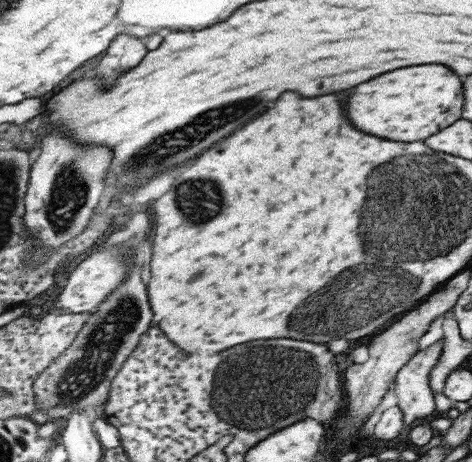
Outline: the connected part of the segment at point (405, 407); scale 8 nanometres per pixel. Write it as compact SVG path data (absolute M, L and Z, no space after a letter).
M442 338L418 350L395 375L391 386L398 398L396 406L402 412L403 428L411 428L434 411L434 396L428 386L428 373L438 362L440 353Z

